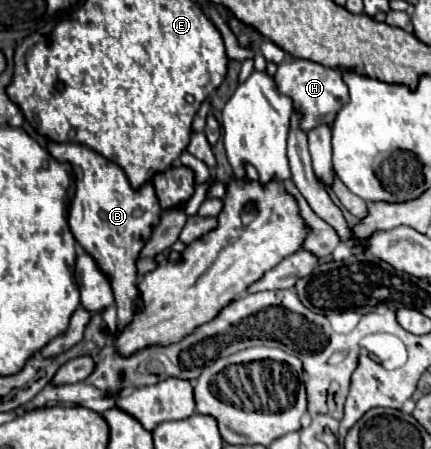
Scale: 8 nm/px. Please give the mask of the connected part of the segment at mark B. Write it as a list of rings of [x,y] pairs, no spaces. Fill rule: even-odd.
[[[48,143],[48,151],[54,159],[66,161],[72,167],[72,177],[76,183],[76,195],[70,205],[70,229],[80,243],[80,247],[98,263],[102,273],[110,279],[116,307],[118,307],[118,331],[132,323],[134,313],[140,307],[138,289],[138,269],[136,261],[140,257],[146,239],[150,239],[152,229],[160,223],[162,207],[158,203],[152,183],[144,183],[138,191],[130,187],[124,171],[114,163],[106,161],[102,155],[90,151],[84,145],[72,143]]]

